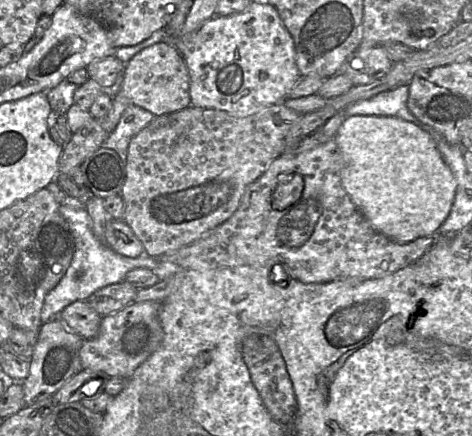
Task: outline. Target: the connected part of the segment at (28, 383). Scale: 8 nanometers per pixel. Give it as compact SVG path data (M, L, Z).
M59 317L42 324L38 340L30 359L30 371L22 382L26 406L53 396L61 387L81 370L80 349L84 339L69 331Z

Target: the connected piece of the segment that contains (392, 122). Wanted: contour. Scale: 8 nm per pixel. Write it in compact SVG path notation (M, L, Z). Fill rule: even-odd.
M351 115L344 119L335 141L343 158L342 186L378 232L399 243L438 236L438 229L447 218L455 198L456 180L428 132L398 117Z

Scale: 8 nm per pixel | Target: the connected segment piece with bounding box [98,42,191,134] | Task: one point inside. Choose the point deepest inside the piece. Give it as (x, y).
(156, 78)

